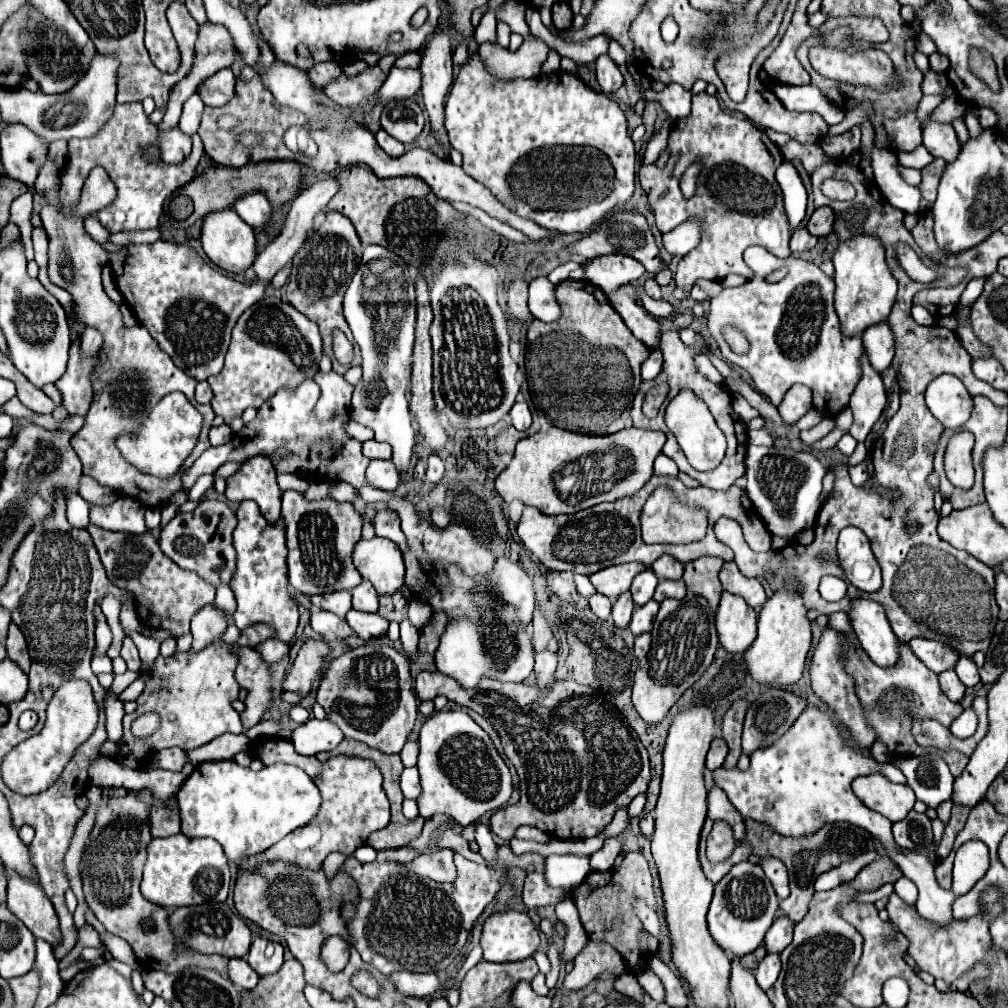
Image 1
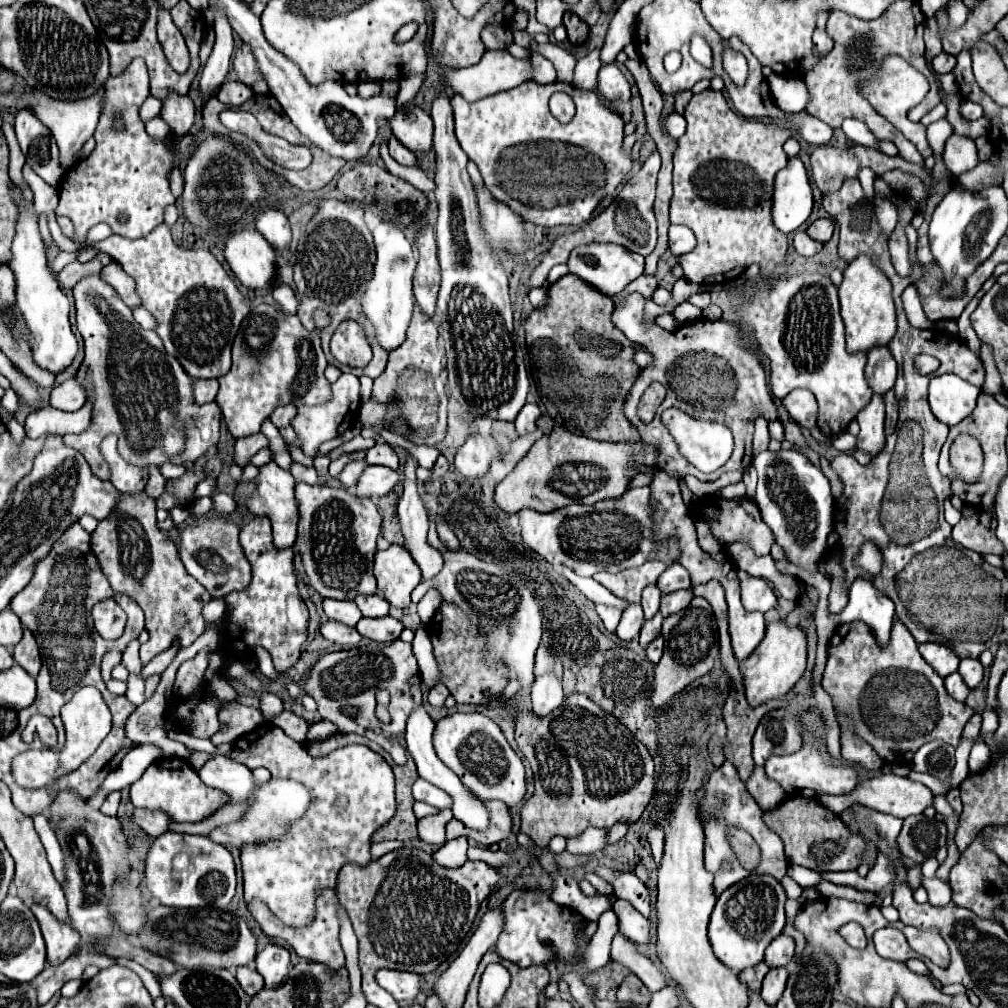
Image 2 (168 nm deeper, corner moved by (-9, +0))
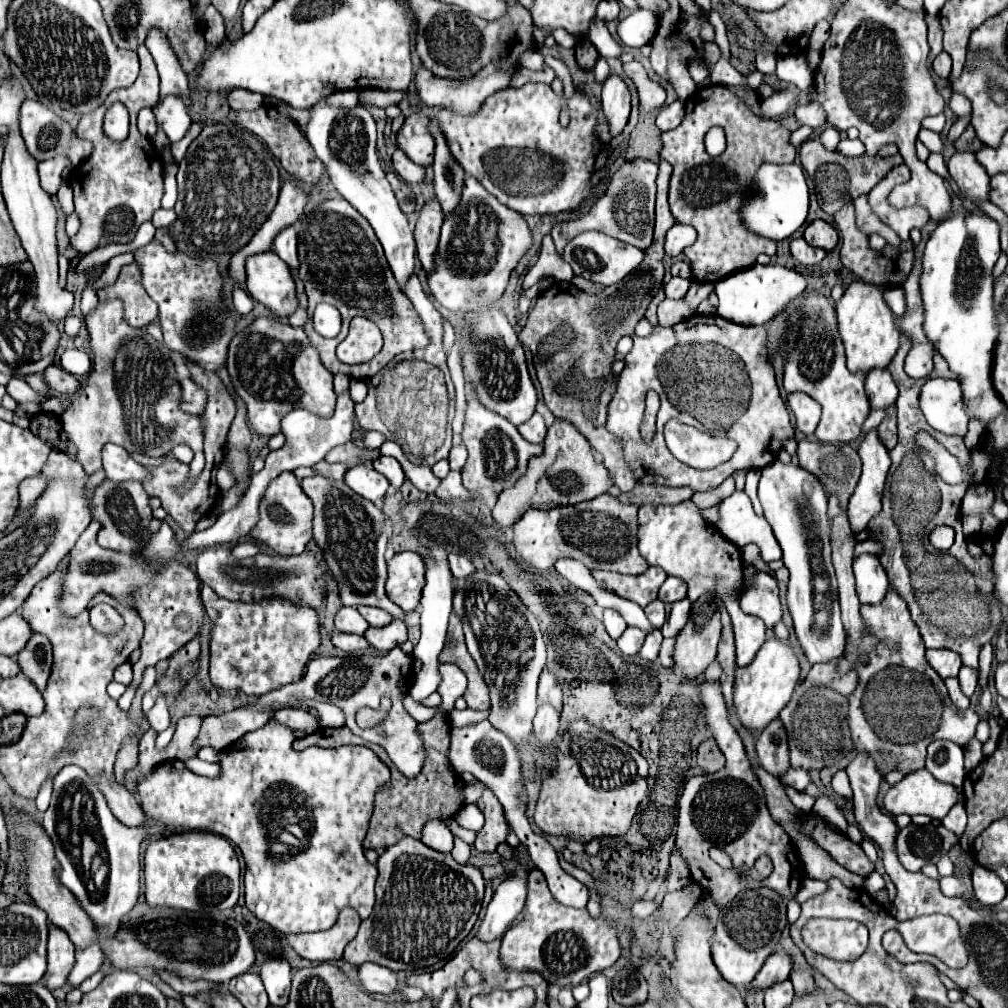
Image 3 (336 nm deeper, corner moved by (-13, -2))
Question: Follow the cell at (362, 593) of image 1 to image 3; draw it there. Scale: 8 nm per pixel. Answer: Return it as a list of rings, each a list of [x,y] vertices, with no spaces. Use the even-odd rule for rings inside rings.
[[[357,607],[357,611],[367,619],[367,623],[371,627],[385,627],[389,621],[393,621],[393,617],[387,613],[387,611],[381,611],[379,607]]]

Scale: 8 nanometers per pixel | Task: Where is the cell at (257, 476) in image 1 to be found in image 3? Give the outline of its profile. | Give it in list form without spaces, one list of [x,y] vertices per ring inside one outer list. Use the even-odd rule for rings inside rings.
[[[281,473],[267,487],[263,501],[259,505],[261,519],[249,533],[259,543],[271,547],[279,555],[301,555],[305,545],[311,541],[311,521],[313,521],[313,505],[311,499],[303,493],[297,477],[293,473]]]

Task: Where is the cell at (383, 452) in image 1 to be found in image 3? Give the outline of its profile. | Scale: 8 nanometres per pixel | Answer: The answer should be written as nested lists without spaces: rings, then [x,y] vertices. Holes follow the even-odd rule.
[[[377,457],[373,461],[373,469],[383,473],[389,479],[389,483],[395,487],[401,487],[401,483],[405,481],[405,473],[395,457]]]

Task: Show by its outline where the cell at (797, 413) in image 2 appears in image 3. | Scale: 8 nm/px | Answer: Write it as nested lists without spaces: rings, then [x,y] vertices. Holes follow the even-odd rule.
[[[807,393],[787,395],[787,405],[795,413],[797,429],[805,435],[813,435],[821,417],[821,405],[815,399],[811,399]]]

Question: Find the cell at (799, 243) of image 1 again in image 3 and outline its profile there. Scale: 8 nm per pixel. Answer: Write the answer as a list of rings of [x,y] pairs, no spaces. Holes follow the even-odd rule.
[[[803,237],[801,239],[793,239],[791,241],[791,255],[803,263],[803,265],[815,265],[819,263],[827,253],[819,247],[811,247]]]

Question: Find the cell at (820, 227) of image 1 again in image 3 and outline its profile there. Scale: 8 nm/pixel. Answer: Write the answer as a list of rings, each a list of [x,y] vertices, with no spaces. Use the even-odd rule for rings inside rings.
[[[817,219],[817,221],[813,221],[807,229],[805,229],[805,241],[809,241],[813,247],[821,247],[821,249],[825,249],[825,251],[831,251],[835,245],[837,245],[837,241],[839,241],[839,235],[837,235],[837,231],[835,231],[835,227],[833,225],[829,225],[827,221],[821,221],[821,219]]]

